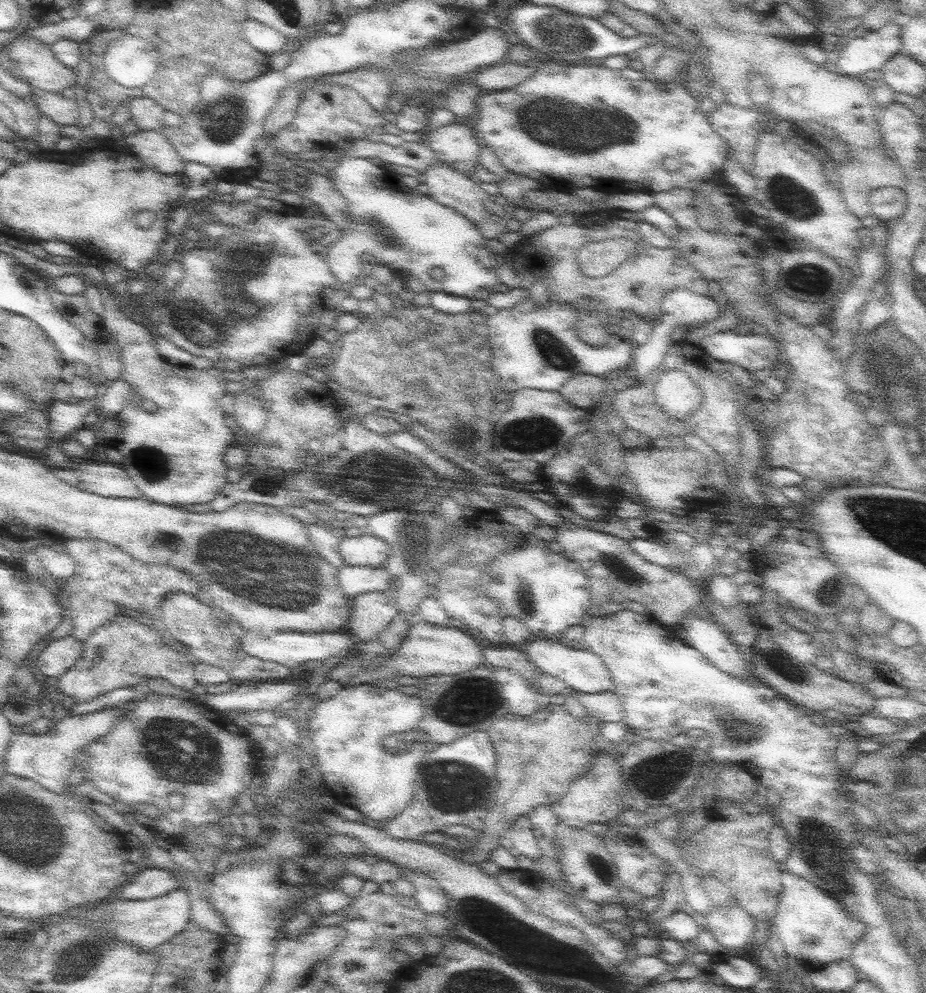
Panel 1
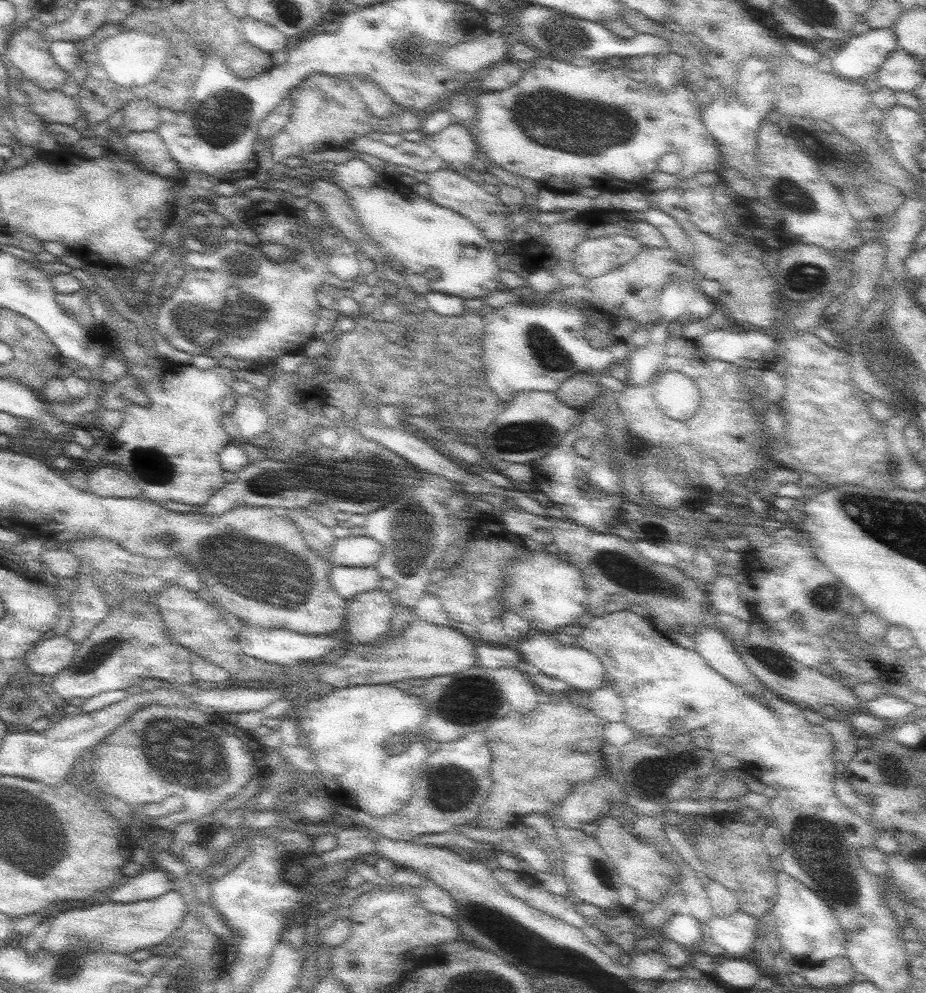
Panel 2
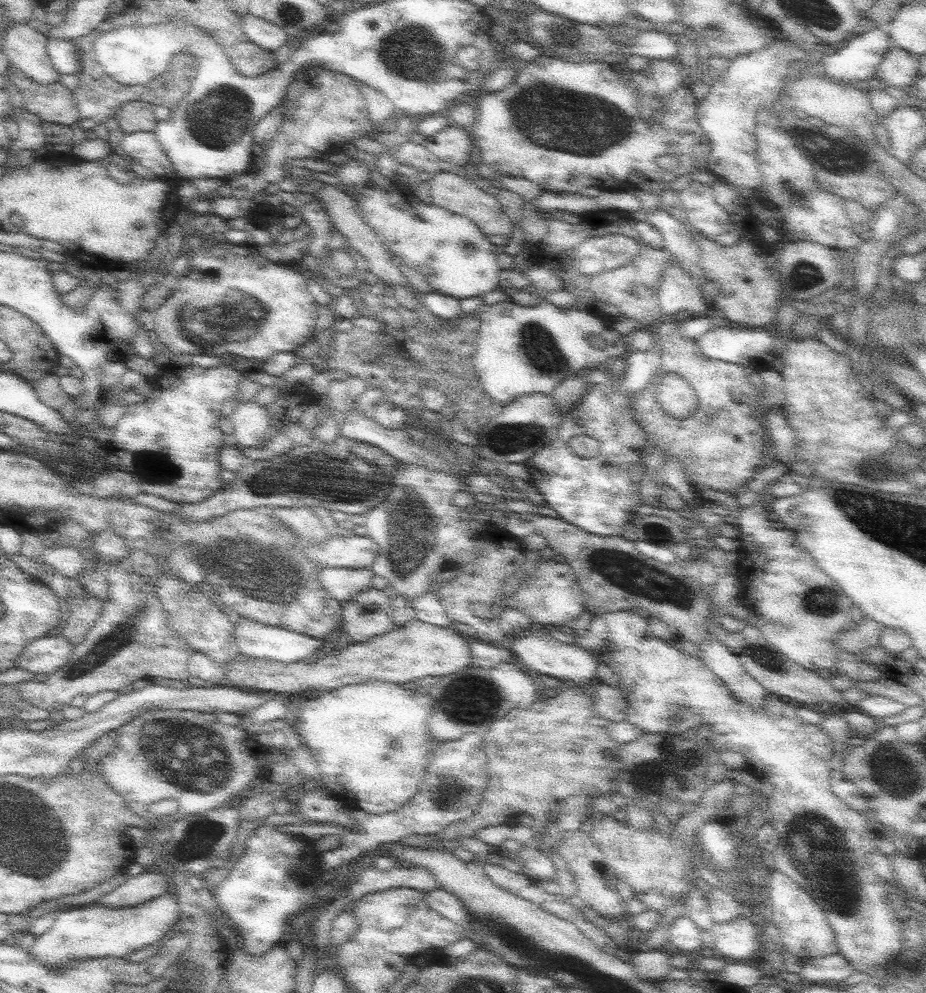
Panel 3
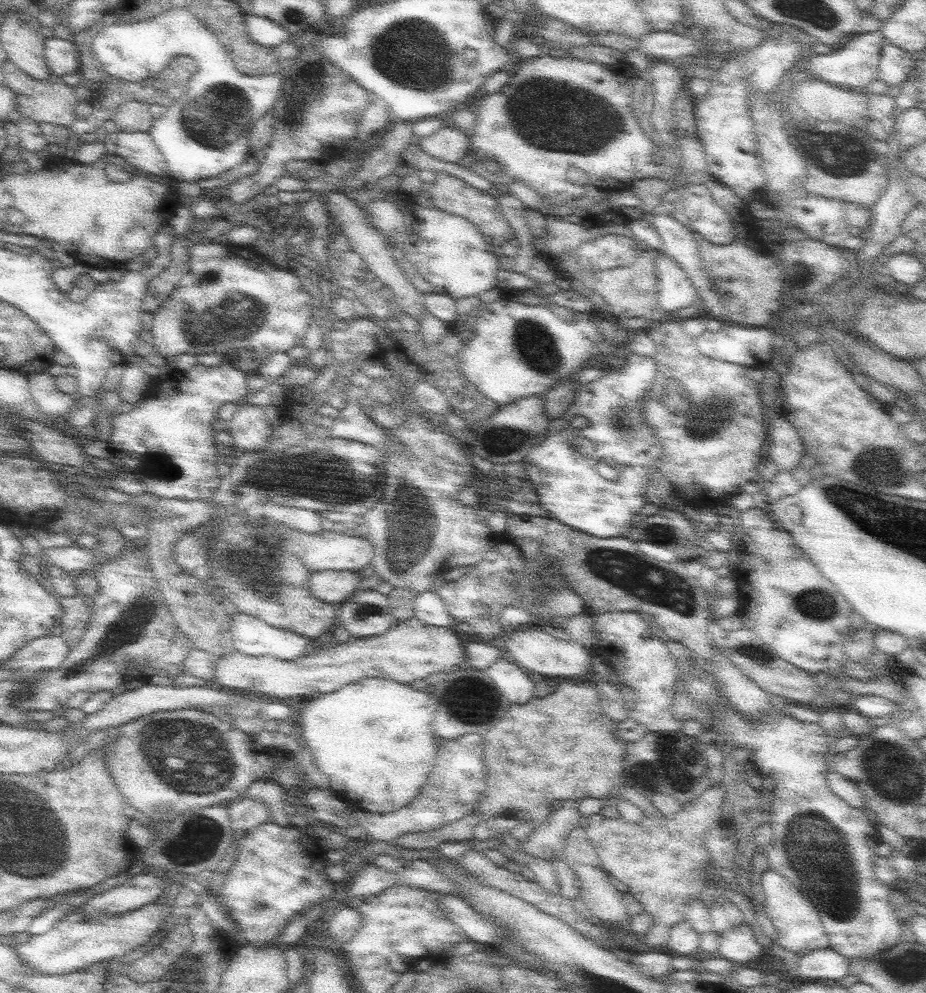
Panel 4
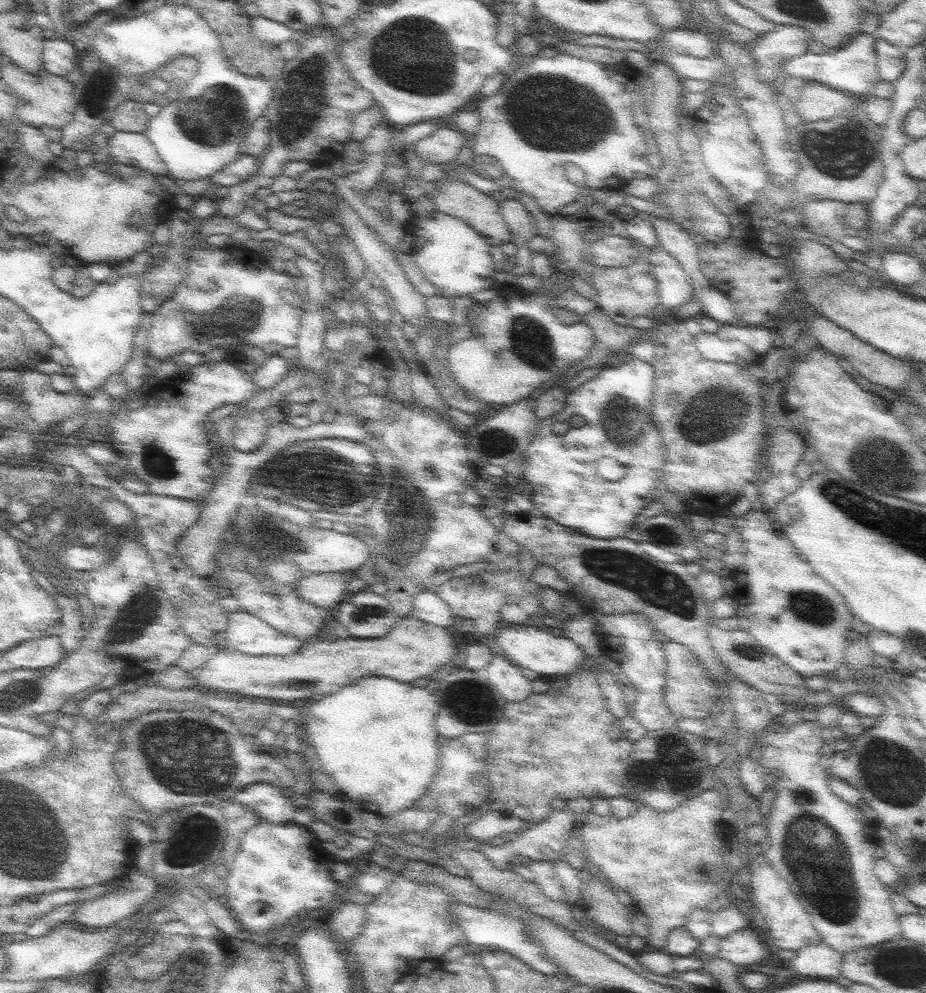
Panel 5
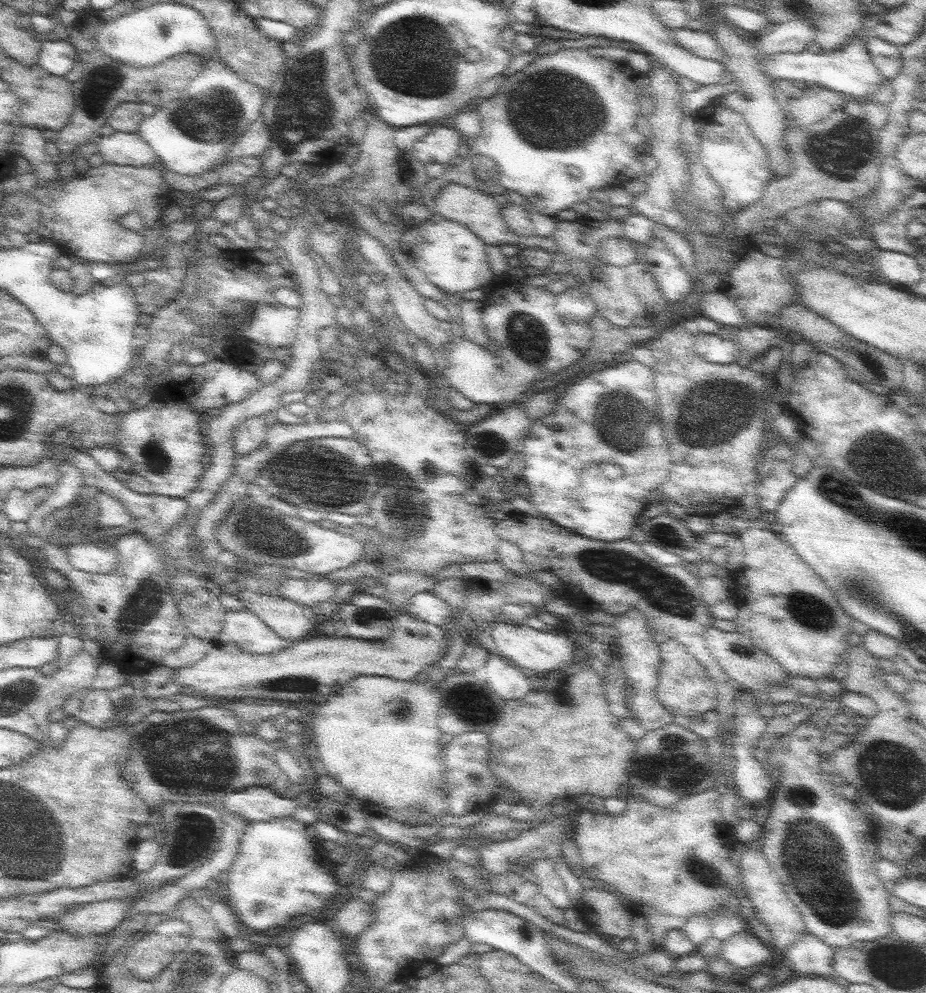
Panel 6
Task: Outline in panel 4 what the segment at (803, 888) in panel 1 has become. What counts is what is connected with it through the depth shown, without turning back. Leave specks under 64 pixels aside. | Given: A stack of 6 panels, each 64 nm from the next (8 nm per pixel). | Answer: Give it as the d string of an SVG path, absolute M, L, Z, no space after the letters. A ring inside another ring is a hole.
M767 868L761 876L759 876L759 882L761 882L761 888L763 888L763 916L771 920L775 932L777 932L777 944L785 950L791 950L795 952L797 956L803 956L811 950L817 950L817 948L829 948L829 940L827 940L827 934L825 930L821 928L821 920L819 916L815 914L815 906L811 904L811 900L807 900L799 888L785 880L781 874L777 874L775 870Z

